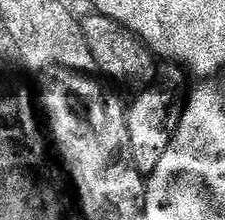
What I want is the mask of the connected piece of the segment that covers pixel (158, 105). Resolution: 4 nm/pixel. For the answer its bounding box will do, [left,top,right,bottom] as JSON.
[126,61,188,176]

